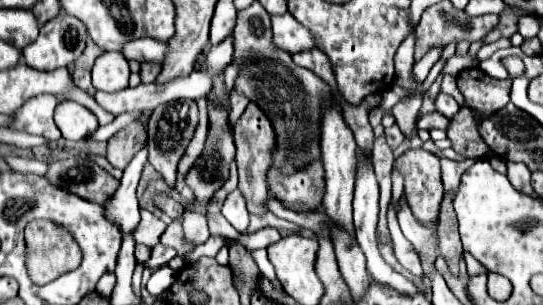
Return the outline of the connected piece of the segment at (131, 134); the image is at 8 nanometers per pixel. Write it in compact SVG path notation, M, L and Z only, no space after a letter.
M141 119L132 122L124 129L116 132L108 140L108 162L114 168L124 170L132 156L138 152L144 145L147 145L148 134L144 130Z

